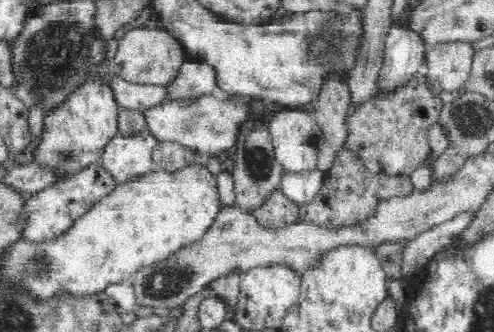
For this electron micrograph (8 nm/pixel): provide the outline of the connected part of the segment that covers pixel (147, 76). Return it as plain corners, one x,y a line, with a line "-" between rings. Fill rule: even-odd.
142,27
130,29
118,40
114,66
130,82
165,86
176,78
186,60
180,43
169,32
162,28

